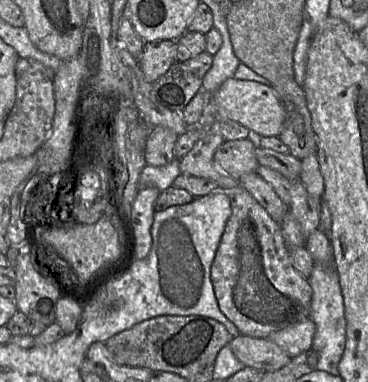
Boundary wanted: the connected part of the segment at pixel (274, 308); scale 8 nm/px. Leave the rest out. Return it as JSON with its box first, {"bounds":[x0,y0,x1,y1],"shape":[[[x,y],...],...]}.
{"bounds":[211,186,312,338],"shape":[[[242,186],[222,191],[230,198],[232,213],[211,265],[211,281],[218,306],[242,335],[268,338],[274,332],[309,318],[312,288],[308,278],[293,266],[280,224]]]}

